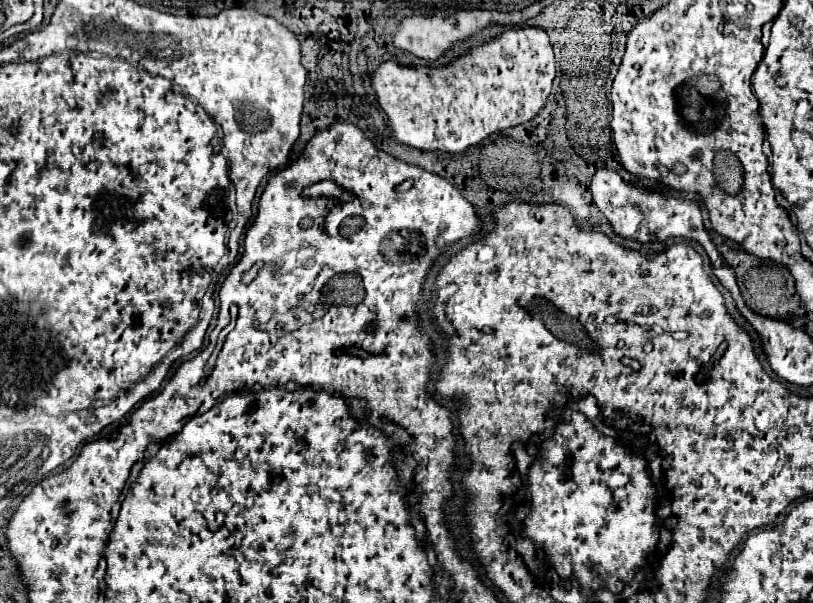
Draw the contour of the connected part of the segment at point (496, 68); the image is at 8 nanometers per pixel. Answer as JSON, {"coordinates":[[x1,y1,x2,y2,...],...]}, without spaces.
{"coordinates":[[516,26,508,28,496,40,472,48,468,56,458,58,446,68,426,66,400,66,396,62,384,62,372,76,372,86,378,92,380,108,386,112,394,136,398,142,420,150,440,152,464,152,466,148,482,142,494,132,502,132,510,126,530,122,546,106,550,86,554,80,554,52,548,34,540,28]]}

